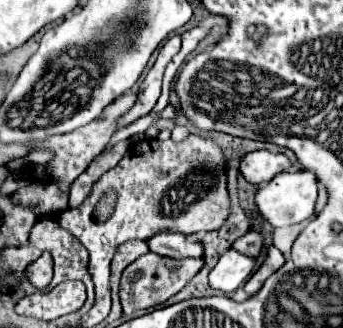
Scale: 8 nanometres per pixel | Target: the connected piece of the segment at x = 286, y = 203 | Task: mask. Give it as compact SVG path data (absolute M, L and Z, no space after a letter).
M285 171L277 175L271 183L261 185L255 195L257 207L261 215L273 227L287 227L301 221L307 221L315 215L315 201L317 201L317 179L311 171Z

